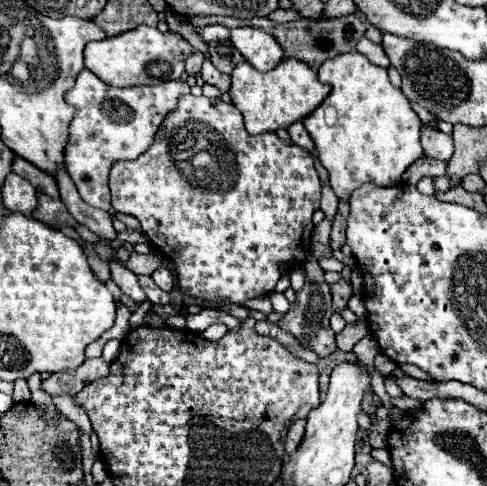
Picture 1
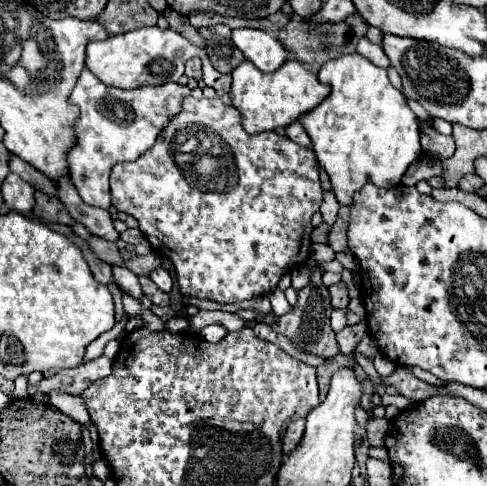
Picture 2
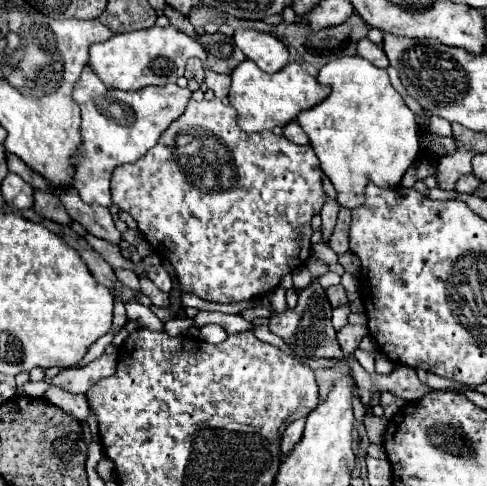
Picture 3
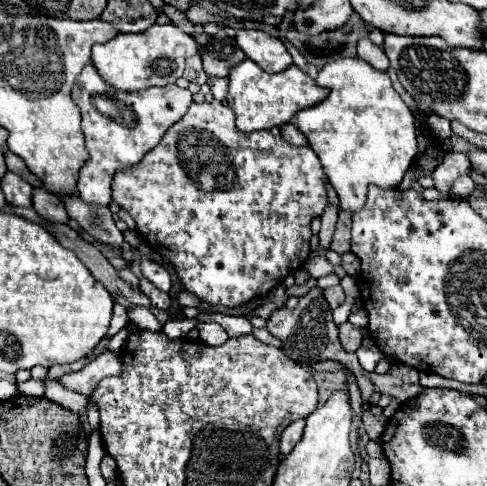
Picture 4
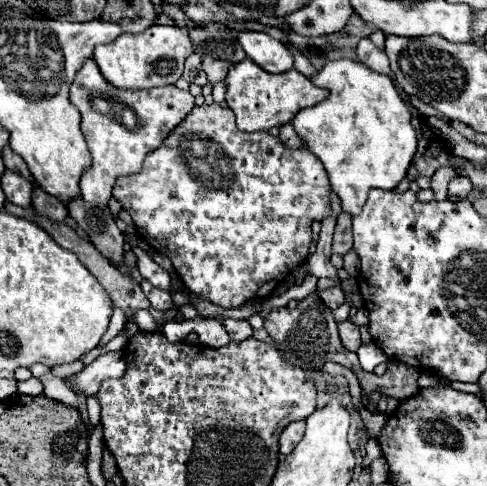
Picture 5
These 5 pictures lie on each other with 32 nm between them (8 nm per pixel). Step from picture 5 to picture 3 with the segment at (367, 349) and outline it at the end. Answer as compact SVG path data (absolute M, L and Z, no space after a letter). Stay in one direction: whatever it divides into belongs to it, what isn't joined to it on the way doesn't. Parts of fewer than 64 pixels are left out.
M356 349L354 352L356 359L359 364L370 374L375 373L375 360L376 353L375 352L366 352L361 349Z

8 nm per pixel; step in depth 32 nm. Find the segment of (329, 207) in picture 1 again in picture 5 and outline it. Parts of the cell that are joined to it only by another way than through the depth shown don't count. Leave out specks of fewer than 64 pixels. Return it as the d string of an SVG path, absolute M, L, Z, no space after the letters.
M330 212L324 220L322 220L322 230L320 230L320 238L318 238L318 246L316 246L316 252L308 258L306 262L306 268L312 276L316 278L334 278L336 282L338 276L336 276L336 268L330 264L330 254L332 254L332 234L334 234L334 226L336 226L336 214Z

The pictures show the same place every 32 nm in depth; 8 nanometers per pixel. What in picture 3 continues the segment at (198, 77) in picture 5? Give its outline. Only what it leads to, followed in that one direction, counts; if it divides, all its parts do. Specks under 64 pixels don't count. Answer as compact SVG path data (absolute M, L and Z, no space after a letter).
M190 58L190 60L186 62L186 72L184 72L184 76L186 76L188 80L194 78L198 84L202 84L202 80L204 80L204 70L202 70L200 58Z

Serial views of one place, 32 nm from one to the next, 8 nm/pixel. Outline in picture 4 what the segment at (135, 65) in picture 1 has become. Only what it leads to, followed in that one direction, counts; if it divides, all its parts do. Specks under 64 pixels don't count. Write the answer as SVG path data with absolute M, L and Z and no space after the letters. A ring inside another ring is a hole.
M168 24L138 32L138 34L118 34L110 42L92 46L92 64L100 78L116 90L144 90L150 86L166 86L176 82L184 72L186 58L200 54L200 44L184 34L180 28ZM227 77L208 79L207 83L210 86L213 97L216 100L222 101L226 98L229 84Z

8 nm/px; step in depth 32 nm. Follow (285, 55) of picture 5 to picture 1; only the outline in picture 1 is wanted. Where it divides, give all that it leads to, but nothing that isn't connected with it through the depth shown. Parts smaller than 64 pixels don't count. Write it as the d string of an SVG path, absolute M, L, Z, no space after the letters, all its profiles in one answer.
M234 28L230 30L230 42L260 72L272 70L284 58L276 38L260 28Z

